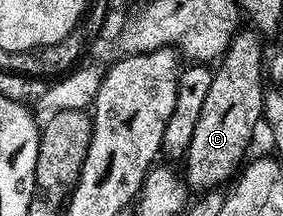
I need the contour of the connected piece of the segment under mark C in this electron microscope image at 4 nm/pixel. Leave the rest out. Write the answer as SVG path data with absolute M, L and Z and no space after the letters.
M238 31L229 49L220 57L211 90L207 90L207 102L203 102L203 111L195 125L195 134L191 134L191 146L183 157L183 164L186 164L184 179L197 194L220 189L221 183L242 167L245 151L253 140L253 131L263 120L267 88L261 85L262 37L256 31L248 31Z

